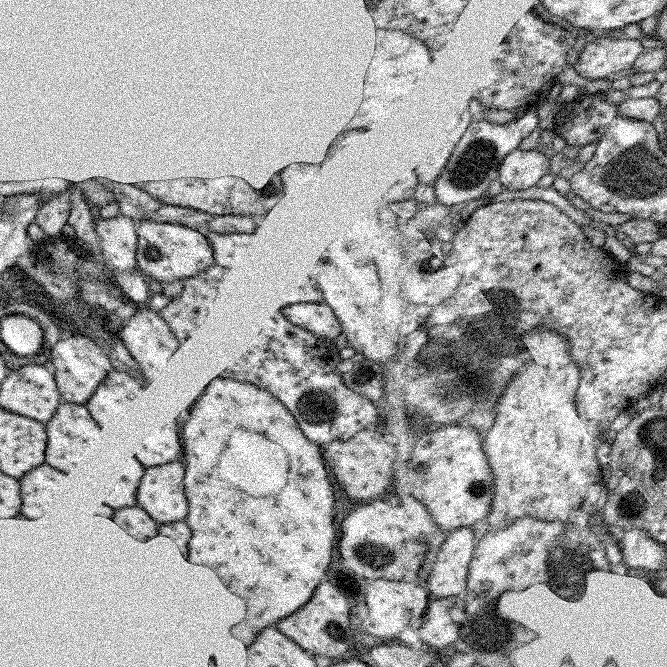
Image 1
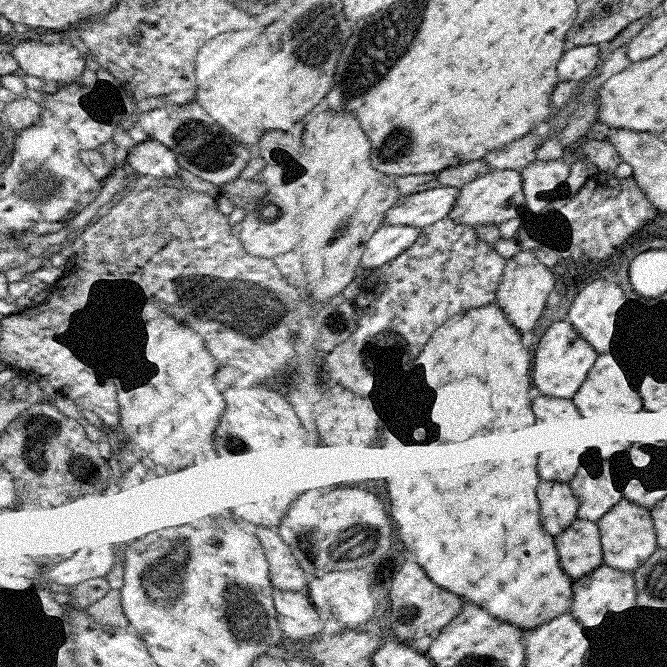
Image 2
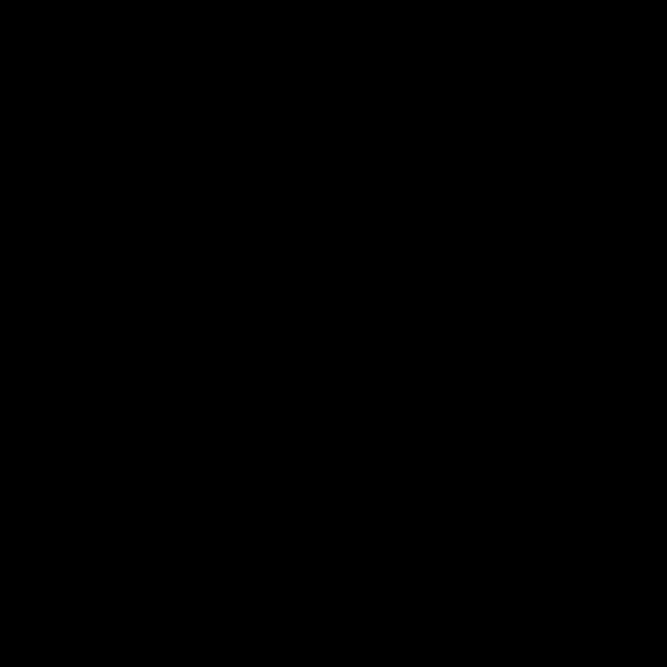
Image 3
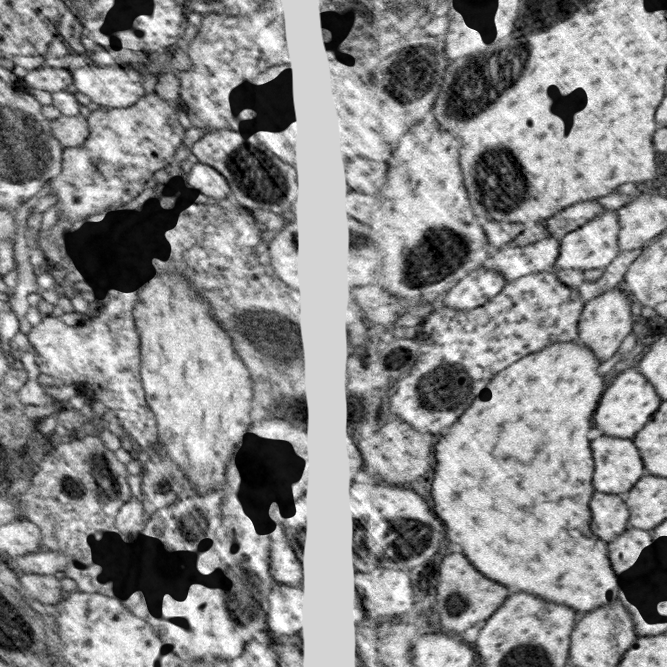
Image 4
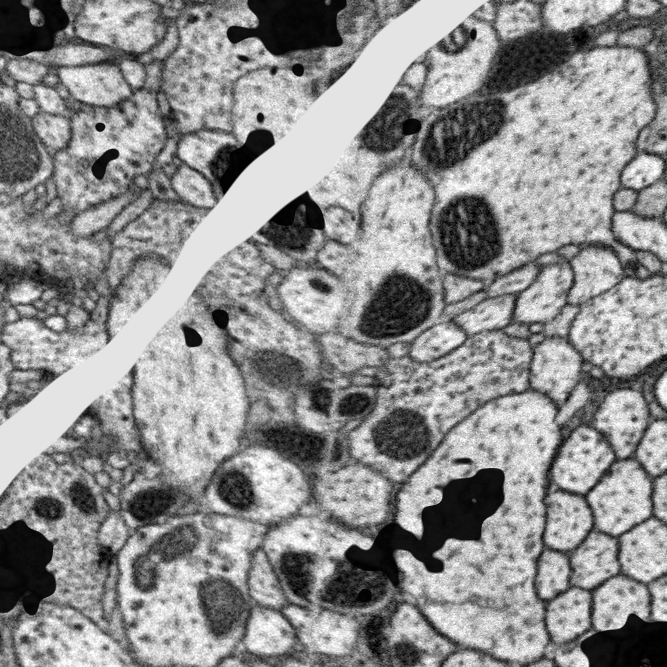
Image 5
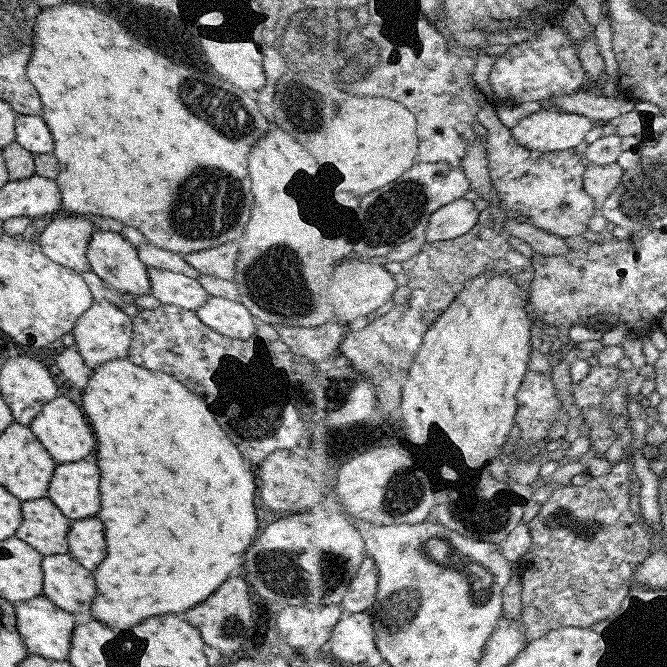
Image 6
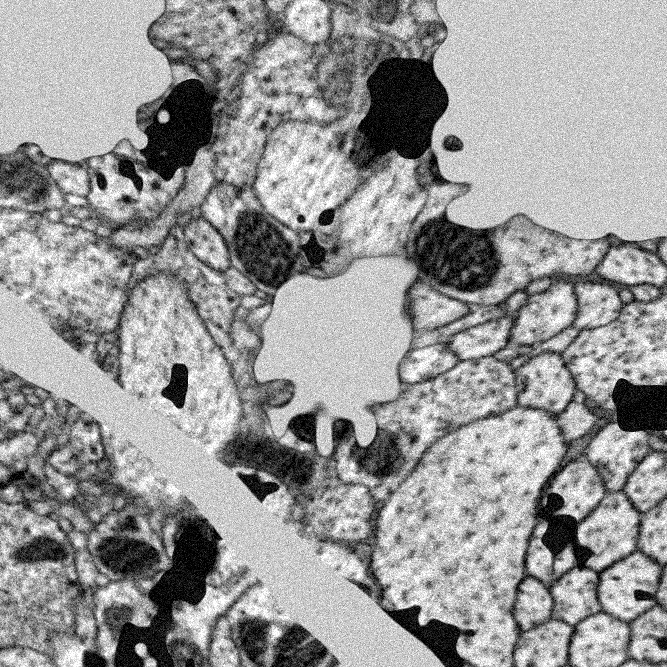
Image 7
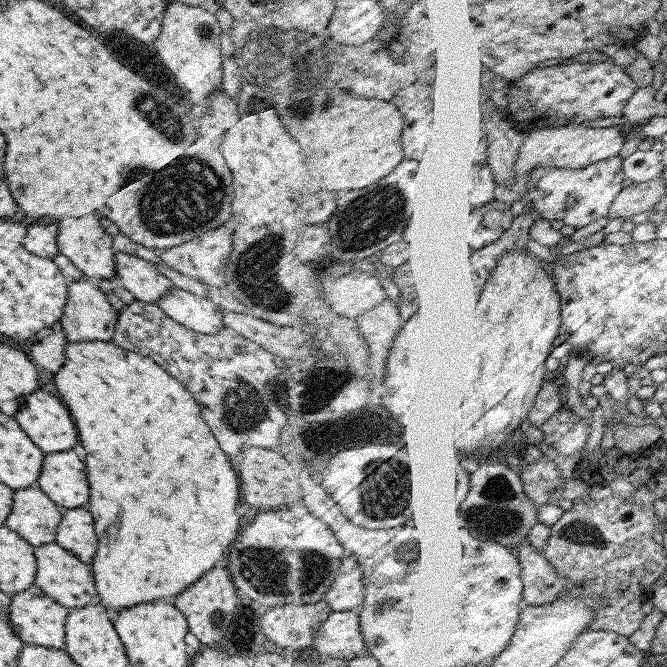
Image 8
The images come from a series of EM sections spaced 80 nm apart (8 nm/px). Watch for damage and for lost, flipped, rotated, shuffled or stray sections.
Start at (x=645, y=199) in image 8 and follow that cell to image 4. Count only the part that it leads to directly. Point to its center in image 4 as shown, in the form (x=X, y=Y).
(x=68, y=131)

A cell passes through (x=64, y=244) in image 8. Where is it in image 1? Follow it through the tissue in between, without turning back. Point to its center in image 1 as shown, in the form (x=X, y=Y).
(x=168, y=252)

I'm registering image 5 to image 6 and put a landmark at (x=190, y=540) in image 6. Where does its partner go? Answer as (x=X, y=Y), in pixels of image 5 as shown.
(x=454, y=567)

